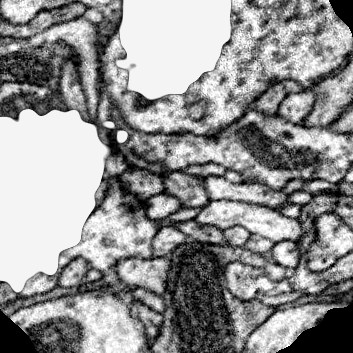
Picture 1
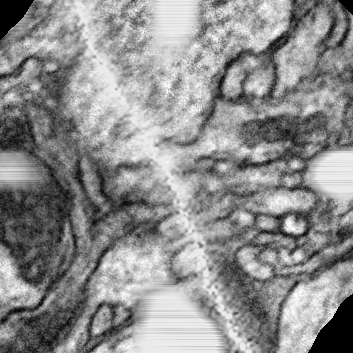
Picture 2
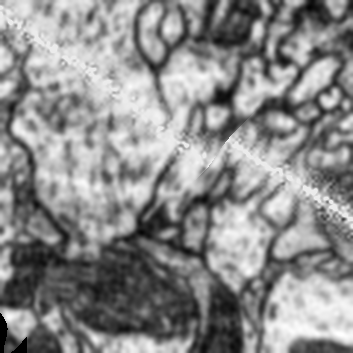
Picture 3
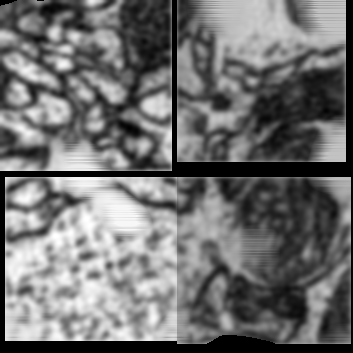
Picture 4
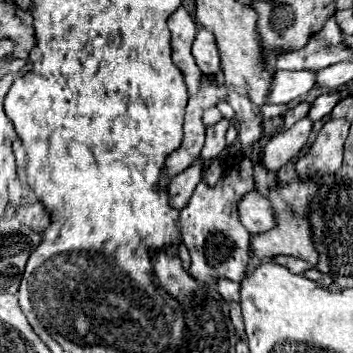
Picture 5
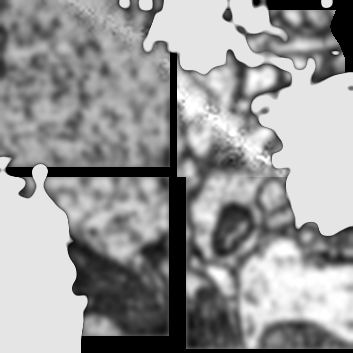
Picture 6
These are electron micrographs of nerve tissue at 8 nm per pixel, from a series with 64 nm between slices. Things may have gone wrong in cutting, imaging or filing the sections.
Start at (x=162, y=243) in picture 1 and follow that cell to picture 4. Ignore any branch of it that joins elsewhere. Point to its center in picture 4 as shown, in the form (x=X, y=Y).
(x=160, y=105)

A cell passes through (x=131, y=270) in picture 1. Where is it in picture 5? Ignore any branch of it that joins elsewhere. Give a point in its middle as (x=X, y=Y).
(x=291, y=240)

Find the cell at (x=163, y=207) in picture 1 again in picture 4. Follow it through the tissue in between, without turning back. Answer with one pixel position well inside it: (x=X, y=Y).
(x=140, y=146)

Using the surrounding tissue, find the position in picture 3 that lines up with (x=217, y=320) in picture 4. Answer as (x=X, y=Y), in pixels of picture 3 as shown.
(x=10, y=222)

